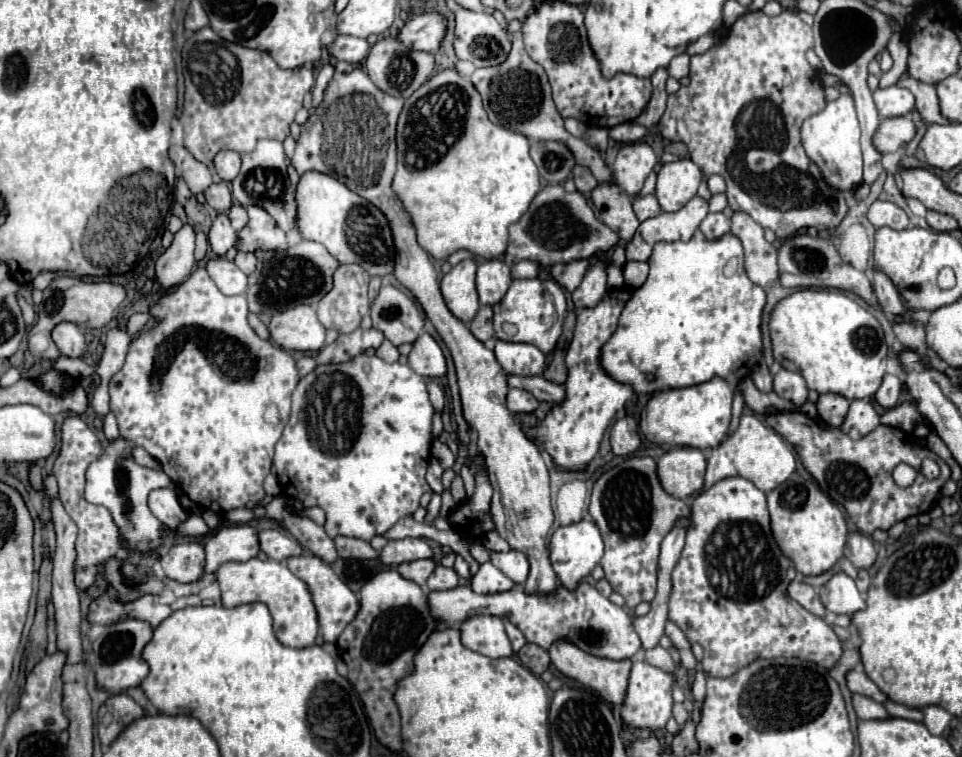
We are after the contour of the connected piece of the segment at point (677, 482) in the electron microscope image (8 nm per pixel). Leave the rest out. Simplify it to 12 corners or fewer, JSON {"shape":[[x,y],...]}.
{"shape":[[674,448],[658,460],[662,488],[682,500],[704,488],[706,458]]}

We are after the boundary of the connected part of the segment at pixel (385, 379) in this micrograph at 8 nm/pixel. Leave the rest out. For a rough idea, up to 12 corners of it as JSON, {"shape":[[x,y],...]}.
{"shape":[[316,366],[276,444],[282,492],[370,542],[412,516],[424,378]]}

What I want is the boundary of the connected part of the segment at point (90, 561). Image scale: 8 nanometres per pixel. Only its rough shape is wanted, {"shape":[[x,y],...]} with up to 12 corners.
{"shape":[[80,416],[62,424],[54,462],[60,502],[78,526],[76,586],[120,550],[104,506],[84,500],[84,474],[100,454]]}

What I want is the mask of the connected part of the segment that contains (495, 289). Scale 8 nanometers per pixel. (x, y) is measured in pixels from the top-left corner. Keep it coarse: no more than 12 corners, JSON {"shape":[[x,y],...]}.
{"shape":[[504,260],[480,262],[476,288],[480,304],[498,304],[510,288]]}

